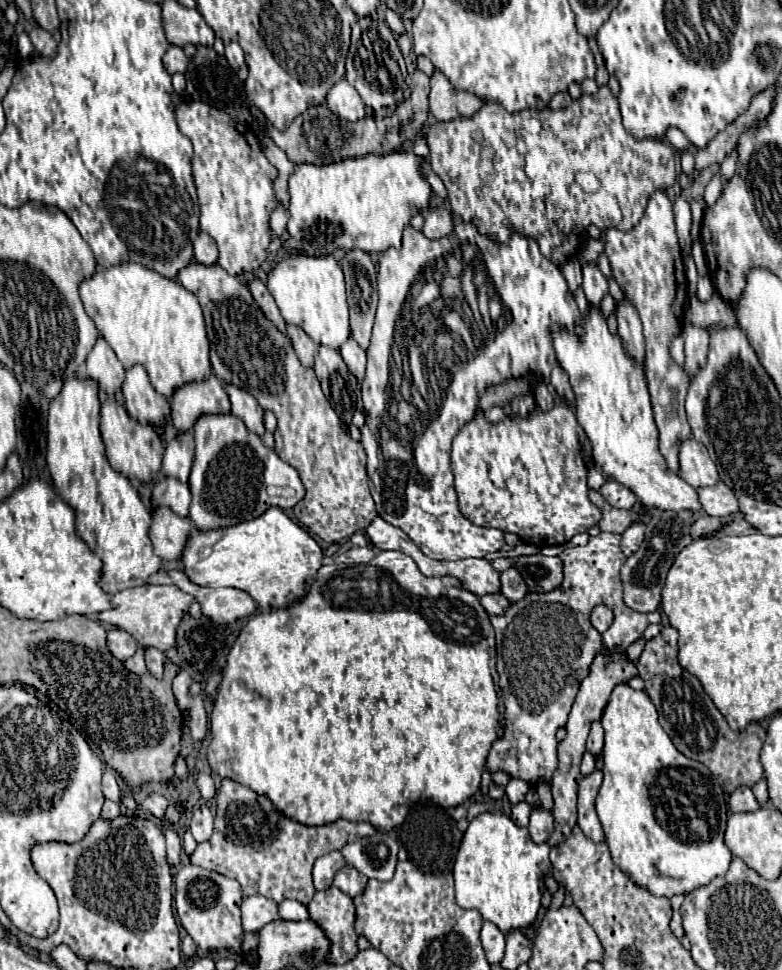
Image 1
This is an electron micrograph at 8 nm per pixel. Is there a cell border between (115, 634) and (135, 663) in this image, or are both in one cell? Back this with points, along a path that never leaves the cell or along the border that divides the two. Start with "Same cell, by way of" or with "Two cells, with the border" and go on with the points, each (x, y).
Two cells, with the border (124, 663), (128, 658), (130, 658), (130, 656), (133, 656), (136, 653), (136, 650), (139, 647)

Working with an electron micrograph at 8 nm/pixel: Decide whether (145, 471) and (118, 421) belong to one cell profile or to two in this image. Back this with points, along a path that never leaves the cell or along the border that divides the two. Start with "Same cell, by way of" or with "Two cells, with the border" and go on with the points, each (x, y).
Same cell, by way of (143, 466), (126, 455)

